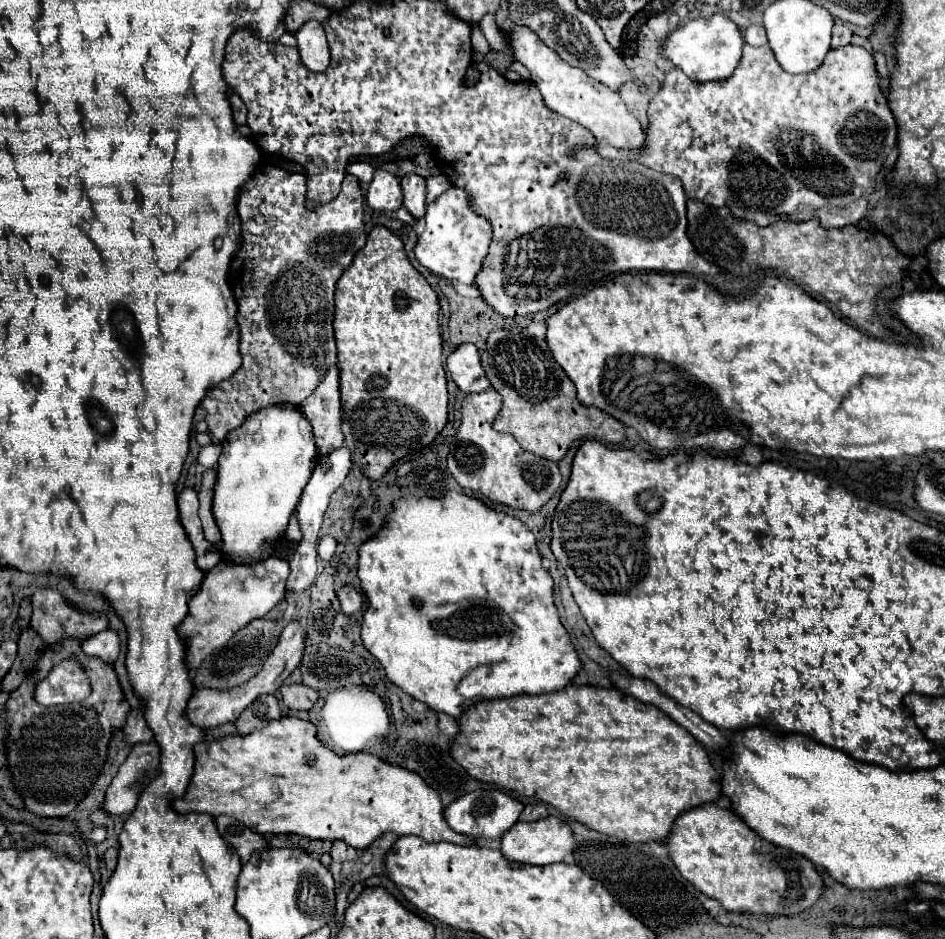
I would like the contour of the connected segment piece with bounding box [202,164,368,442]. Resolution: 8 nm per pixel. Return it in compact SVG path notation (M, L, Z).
M262 164L254 170L254 174L248 178L248 182L242 184L240 188L240 194L238 194L238 204L236 204L236 210L238 210L238 216L240 216L240 224L242 224L242 246L230 266L230 286L232 286L232 292L236 296L236 302L238 302L238 326L240 326L240 354L244 358L244 364L240 366L240 370L234 372L232 378L224 380L220 386L208 390L208 396L202 400L202 406L206 408L208 416L206 416L206 424L210 428L210 434L214 434L216 440L224 440L226 434L234 428L238 428L250 414L254 414L256 410L260 408L266 408L266 406L272 406L272 404L280 404L280 402L288 402L288 404L300 404L304 398L308 398L316 386L322 382L326 370L330 366L334 366L338 362L338 350L336 350L336 340L334 340L334 330L332 330L332 322L334 322L334 288L336 288L336 282L340 280L340 276L344 274L344 270L352 264L356 252L366 244L366 228L364 228L364 222L362 222L362 216L364 216L364 196L362 196L362 190L360 190L360 184L356 182L356 178L352 178L352 174L348 174L342 182L342 190L340 194L326 202L326 204L320 204L316 208L308 208L306 206L306 176L300 174L300 172L290 172L290 170L284 170L284 168L278 168L278 166L272 166L272 164Z

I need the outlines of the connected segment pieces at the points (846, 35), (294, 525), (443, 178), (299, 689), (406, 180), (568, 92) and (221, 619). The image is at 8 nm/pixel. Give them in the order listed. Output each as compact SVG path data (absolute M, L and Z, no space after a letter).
M836 24L836 26L834 26L834 32L832 32L832 48L840 48L840 46L850 44L850 38L852 38L850 26L846 26L846 24Z
M295 512L291 515L289 519L288 528L283 538L286 538L286 540L292 540L292 542L298 542L298 543L302 539L302 532L300 530Z
M438 174L436 178L428 178L428 202L434 202L450 186L452 184L448 182L448 176L446 174Z
M284 684L280 686L280 694L290 710L310 710L320 700L320 692L304 684Z
M406 174L400 180L402 192L404 192L404 206L418 220L424 218L424 210L426 210L426 186L424 186L424 182L426 180L418 174Z
M502 2L500 10L496 12L498 24L508 32L510 36L510 48L512 56L522 62L530 70L530 80L538 86L538 90L544 96L544 102L548 108L556 110L558 114L582 124L592 132L596 142L608 142L614 148L620 150L640 150L646 142L646 132L640 126L640 122L628 112L626 104L620 100L620 96L602 82L596 82L592 76L584 74L580 68L572 68L568 62L564 62L554 50L550 50L532 30L526 26L516 26L508 20L508 2Z
M270 556L266 560L236 564L222 560L210 572L206 572L200 590L188 602L188 616L180 624L178 632L188 638L186 664L194 672L202 660L214 650L222 648L236 630L244 628L248 622L266 616L286 594L288 560L280 556Z

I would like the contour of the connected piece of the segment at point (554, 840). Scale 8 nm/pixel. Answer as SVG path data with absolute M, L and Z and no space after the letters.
M548 816L536 822L516 822L504 836L502 836L502 854L512 862L526 862L526 864L554 864L562 862L568 854L576 850L574 834L568 822Z

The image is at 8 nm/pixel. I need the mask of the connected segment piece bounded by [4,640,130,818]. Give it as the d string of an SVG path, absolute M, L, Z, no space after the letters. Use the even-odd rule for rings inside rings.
M64 640L54 650L46 650L36 662L34 672L14 690L6 702L6 762L10 778L18 792L22 792L24 808L36 816L68 816L72 808L80 804L80 798L88 794L92 782L100 776L104 758L108 756L108 742L114 732L126 722L130 706L122 696L118 678L112 666L106 666L98 658L86 658L78 640ZM66 658L76 658L88 674L92 694L84 702L68 706L40 706L32 702L34 684L50 674L50 670Z

